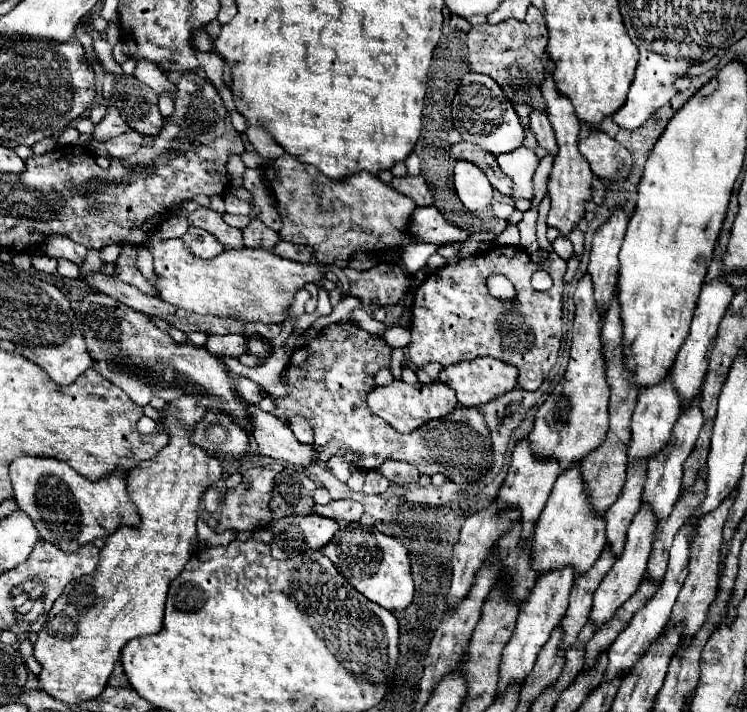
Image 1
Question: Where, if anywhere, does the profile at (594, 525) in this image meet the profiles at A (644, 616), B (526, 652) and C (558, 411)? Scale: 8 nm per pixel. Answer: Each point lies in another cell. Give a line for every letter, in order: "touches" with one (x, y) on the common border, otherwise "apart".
A: apart
B: touches (561, 566)
C: touches (571, 464)

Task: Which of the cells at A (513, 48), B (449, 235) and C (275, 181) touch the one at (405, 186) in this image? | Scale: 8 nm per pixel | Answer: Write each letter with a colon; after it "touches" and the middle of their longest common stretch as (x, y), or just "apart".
A: apart
B: touches (424, 206)
C: touches (403, 194)

